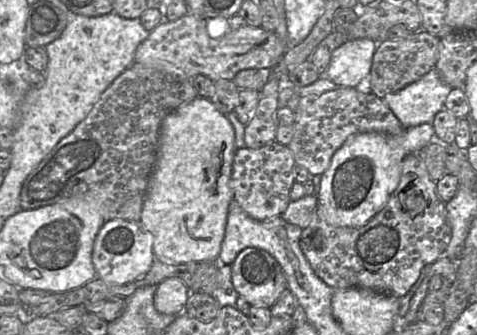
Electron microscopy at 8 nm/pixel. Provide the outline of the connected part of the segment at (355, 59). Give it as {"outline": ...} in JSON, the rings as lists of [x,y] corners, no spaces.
{"outline":[[[370,38],[344,42],[332,51],[324,76],[338,87],[364,86],[370,75],[377,44]]]}

